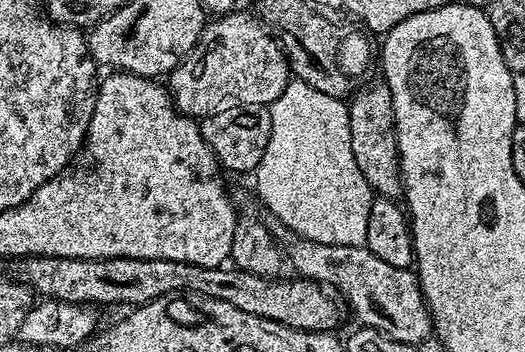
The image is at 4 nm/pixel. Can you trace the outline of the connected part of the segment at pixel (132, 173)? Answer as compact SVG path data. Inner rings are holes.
M119 70L108 74L101 79L96 94L94 114L90 118L90 126L86 137L86 160L98 170L91 170L85 174L82 170L73 170L66 176L60 176L56 180L54 190L40 190L38 202L32 202L32 206L40 204L40 210L46 210L46 218L50 222L50 238L40 238L40 242L30 242L30 250L40 250L40 256L69 256L75 260L109 260L110 258L138 258L139 260L173 260L179 264L197 264L203 268L221 267L231 257L234 246L234 226L236 225L237 209L232 209L228 196L224 193L224 180L220 177L221 165L216 156L205 142L200 132L199 123L193 117L186 116L176 109L172 103L172 94L167 87L164 88L159 79L151 76L135 76L133 72L121 72ZM92 206L100 206L100 216L92 216Z

